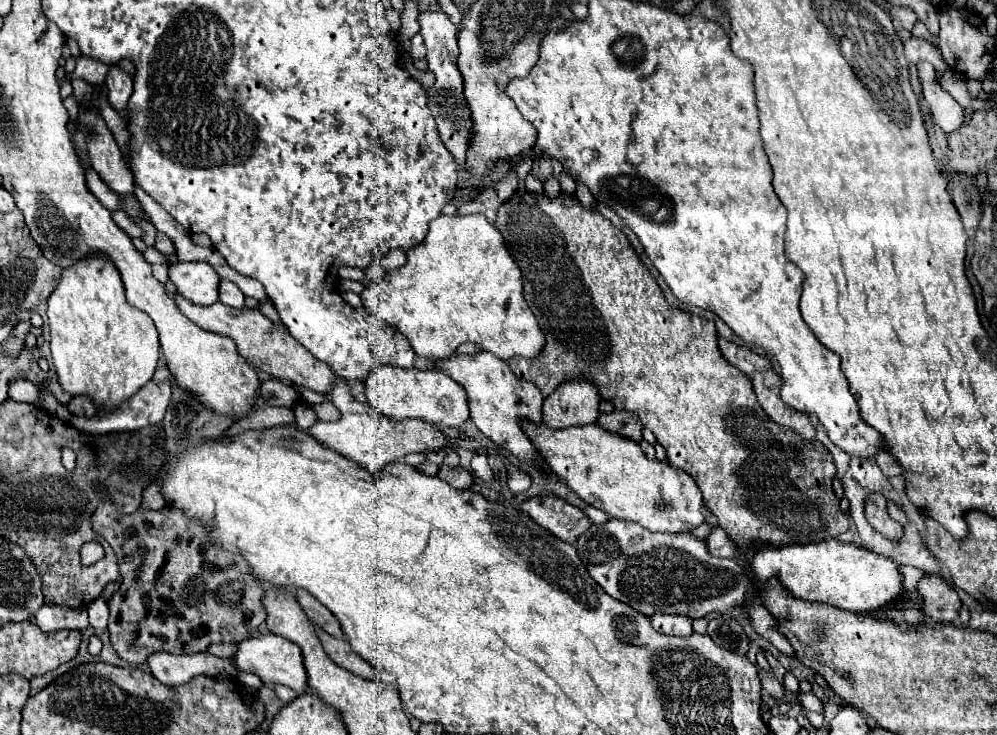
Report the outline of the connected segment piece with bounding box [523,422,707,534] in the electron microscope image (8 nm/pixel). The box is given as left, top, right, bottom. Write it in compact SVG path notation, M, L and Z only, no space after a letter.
M523 422L523 430L533 440L535 448L543 456L545 464L561 480L565 480L567 486L579 498L583 498L589 506L595 506L595 508L603 510L605 514L609 514L613 518L623 518L623 520L637 522L651 532L671 532L671 534L691 532L693 528L697 528L699 524L705 522L707 508L705 508L705 500L703 500L701 490L695 484L695 480L687 472L683 472L679 468L673 468L667 462L647 460L645 454L641 452L641 448L639 448L639 444L635 444L633 440L623 440L621 436L615 436L611 432L603 432L603 428L599 428L597 424L553 430L553 428L545 428L543 424L535 426L535 424L529 424L529 422Z

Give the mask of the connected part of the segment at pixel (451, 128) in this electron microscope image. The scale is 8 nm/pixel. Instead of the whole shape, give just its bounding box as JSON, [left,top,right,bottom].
[419,10,471,170]

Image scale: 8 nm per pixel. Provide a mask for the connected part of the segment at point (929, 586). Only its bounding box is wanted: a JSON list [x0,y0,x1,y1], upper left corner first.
[917,574,963,624]

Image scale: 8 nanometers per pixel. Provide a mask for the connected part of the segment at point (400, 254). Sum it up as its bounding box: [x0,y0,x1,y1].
[377,250,407,270]

